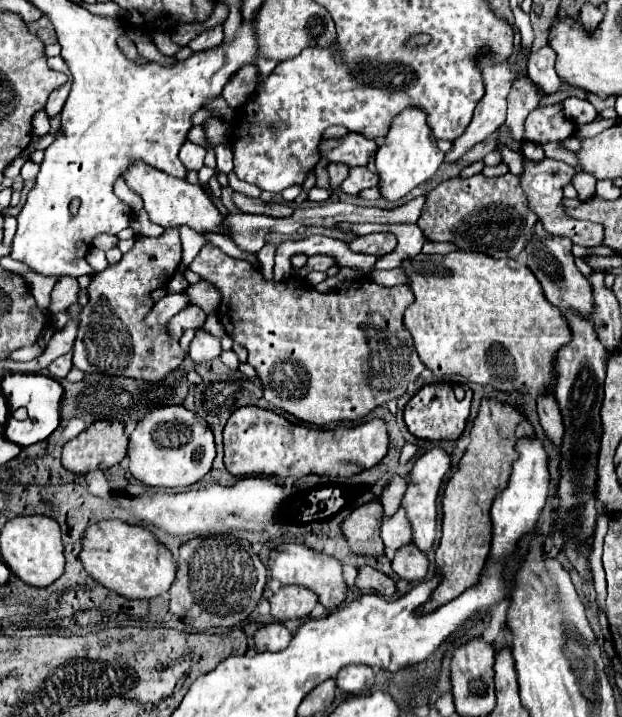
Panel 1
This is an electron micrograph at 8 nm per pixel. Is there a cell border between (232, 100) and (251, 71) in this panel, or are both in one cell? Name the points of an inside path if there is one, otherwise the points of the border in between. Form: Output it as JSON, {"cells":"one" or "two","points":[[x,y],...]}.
{"cells":"one","points":[[245,87]]}

